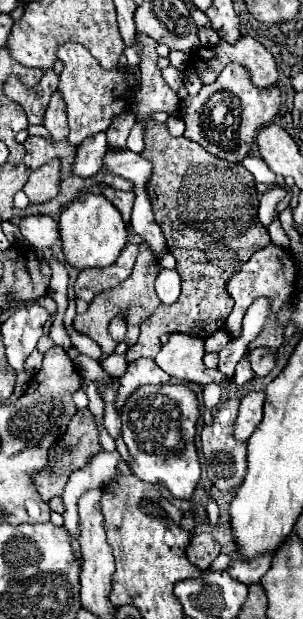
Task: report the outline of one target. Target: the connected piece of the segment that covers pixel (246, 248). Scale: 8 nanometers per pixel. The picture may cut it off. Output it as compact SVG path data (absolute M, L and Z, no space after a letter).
M138 32L136 42L142 48L142 84L136 92L136 108L132 110L138 120L146 120L146 146L140 156L154 164L154 174L148 182L150 202L156 222L166 236L168 250L176 258L176 270L182 278L182 294L170 306L160 304L160 308L152 312L152 318L144 320L138 342L126 352L126 362L154 358L158 354L158 338L162 334L184 332L208 338L216 330L222 330L228 314L232 312L232 296L226 292L226 282L256 250L270 244L268 230L258 220L258 192L254 176L242 164L220 160L188 138L172 138L166 124L150 120L152 112L178 110L180 98L166 84L156 64L158 42L142 32Z

